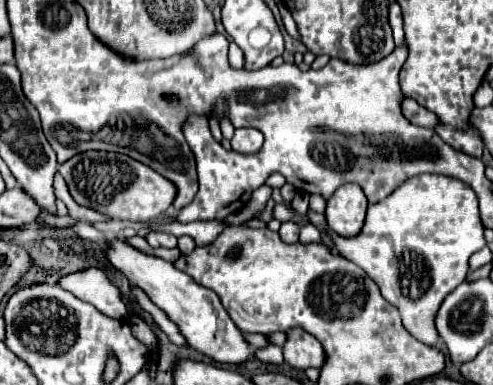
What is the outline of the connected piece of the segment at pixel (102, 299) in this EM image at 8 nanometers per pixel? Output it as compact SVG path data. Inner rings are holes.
M99 268L81 270L75 274L69 274L61 278L61 288L69 290L73 296L81 298L83 302L93 304L101 314L115 318L115 320L127 320L129 312L125 302L119 296L117 286L105 276Z

